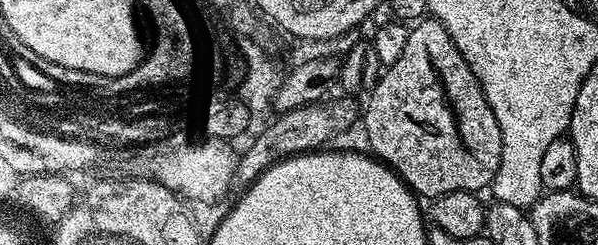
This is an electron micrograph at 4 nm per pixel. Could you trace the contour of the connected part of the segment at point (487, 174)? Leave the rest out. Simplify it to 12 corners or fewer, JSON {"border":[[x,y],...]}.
{"border":[[441,22],[361,125],[420,198],[486,190],[501,127]]}

